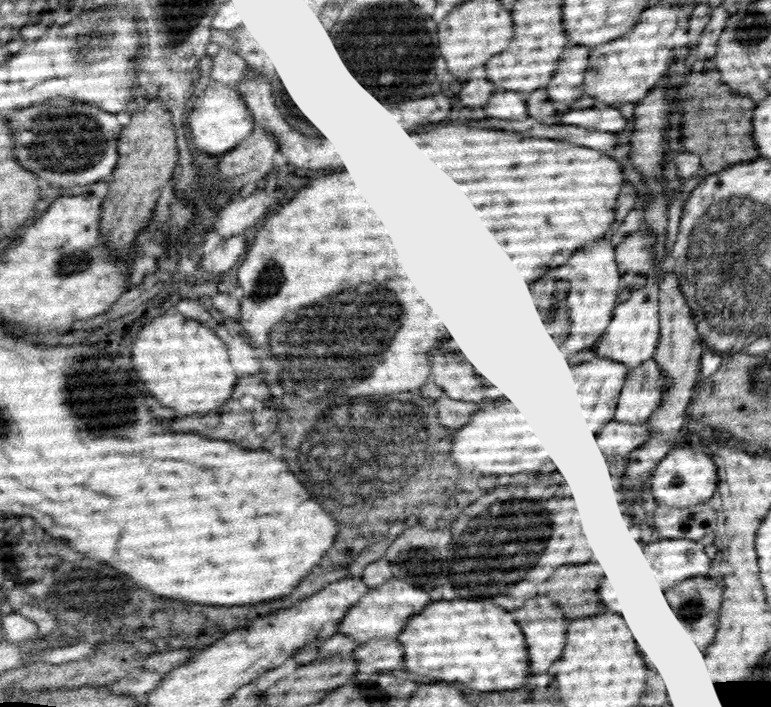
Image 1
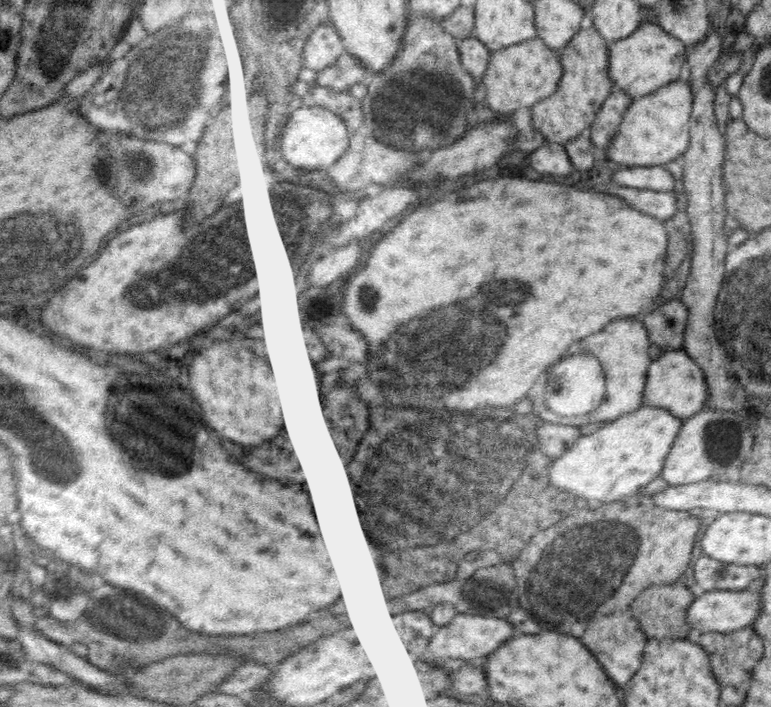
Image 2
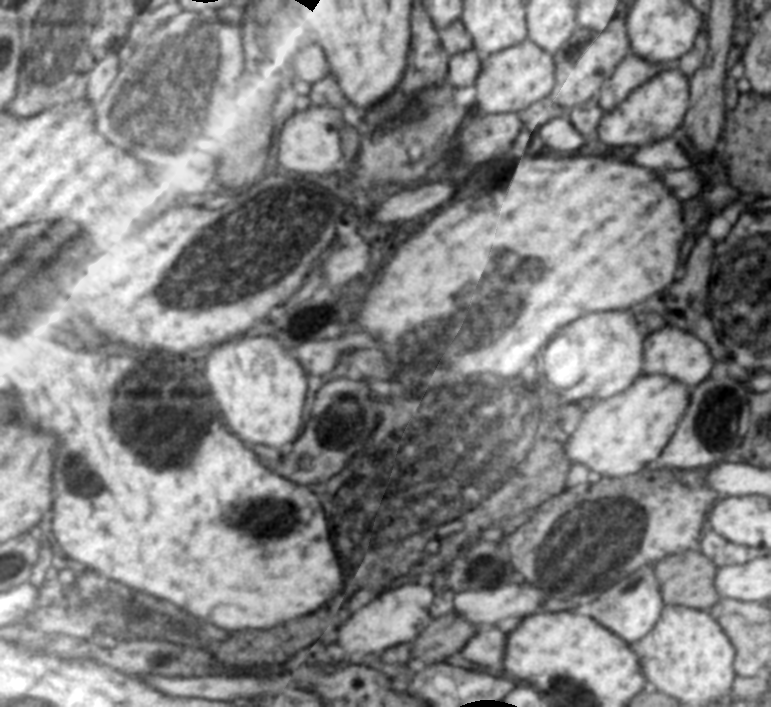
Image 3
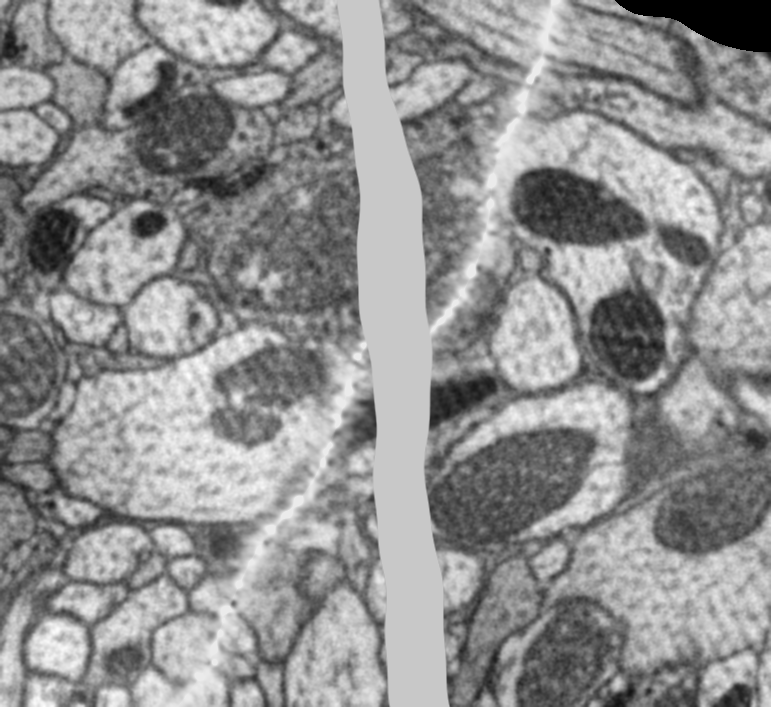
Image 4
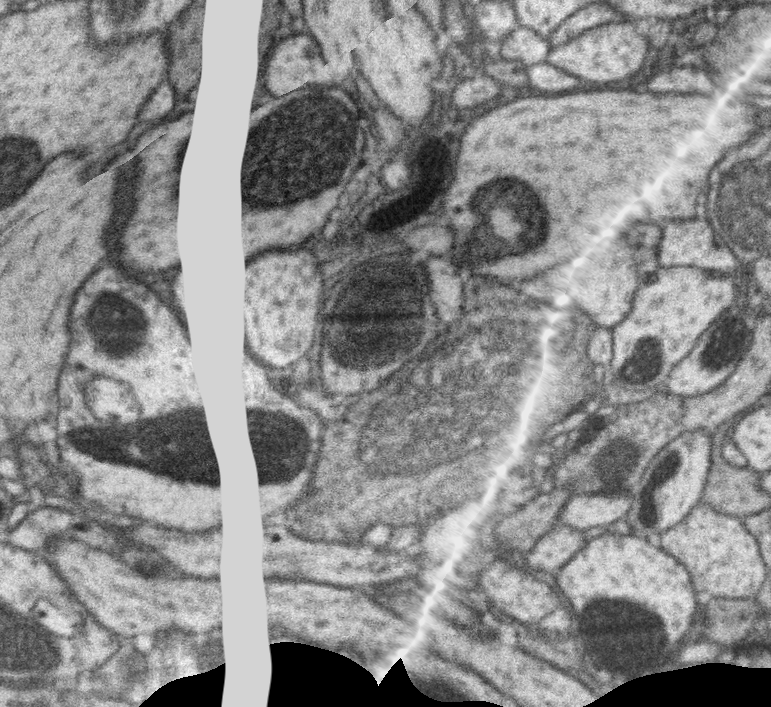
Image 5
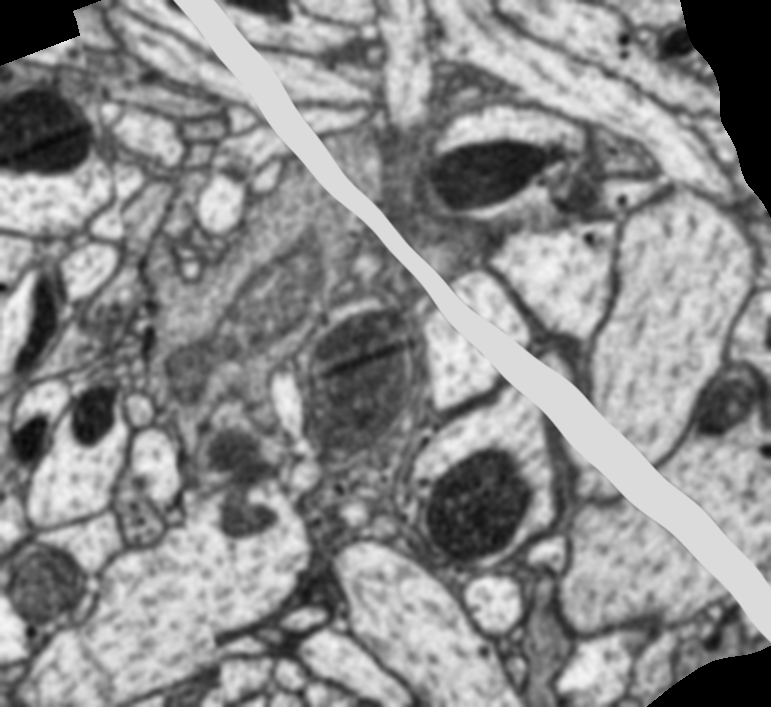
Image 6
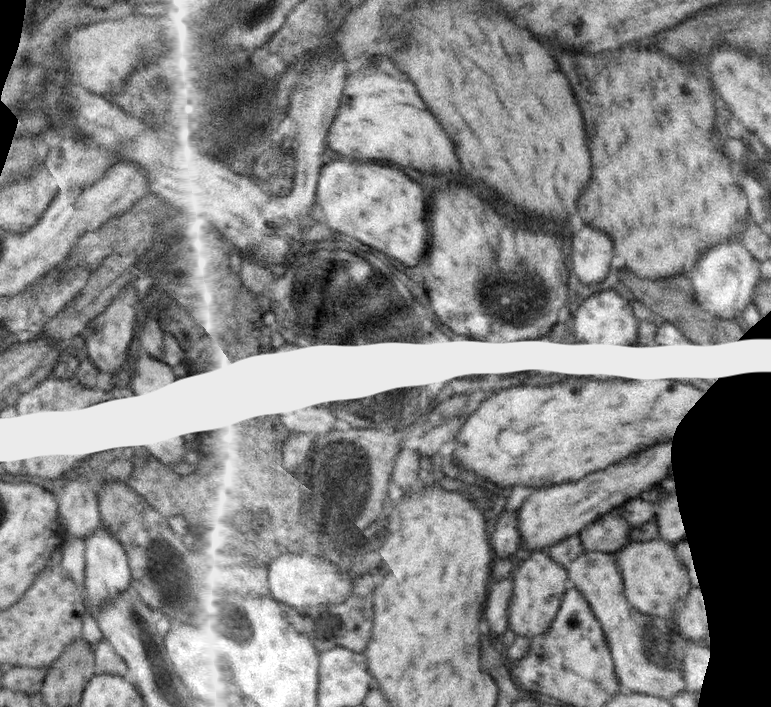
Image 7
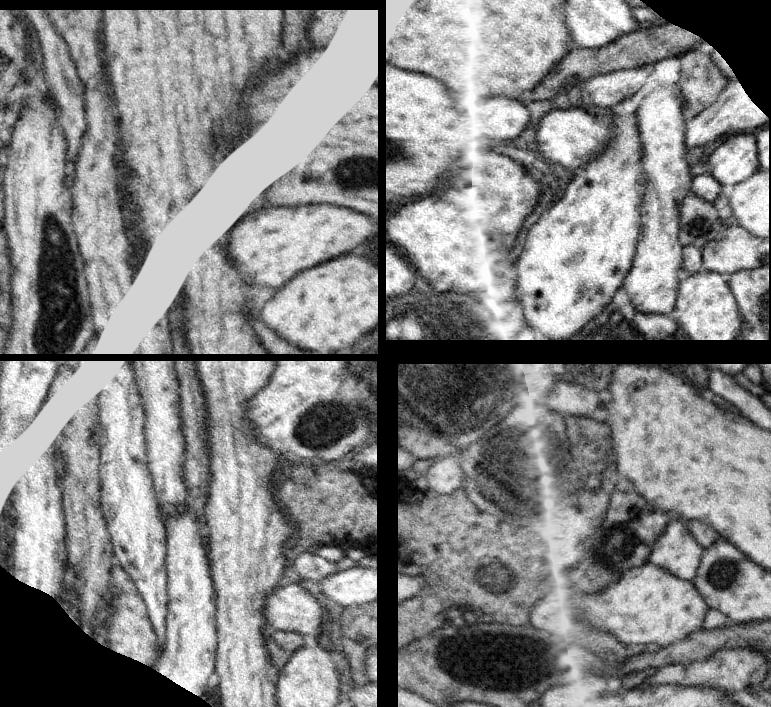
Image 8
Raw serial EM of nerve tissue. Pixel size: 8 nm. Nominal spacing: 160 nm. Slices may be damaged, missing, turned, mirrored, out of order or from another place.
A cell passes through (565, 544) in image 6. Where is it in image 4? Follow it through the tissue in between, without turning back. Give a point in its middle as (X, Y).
(549, 560)

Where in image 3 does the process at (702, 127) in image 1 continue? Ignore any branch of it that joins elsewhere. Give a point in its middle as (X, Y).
(757, 140)

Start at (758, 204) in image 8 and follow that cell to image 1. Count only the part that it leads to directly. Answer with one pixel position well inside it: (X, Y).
(480, 29)

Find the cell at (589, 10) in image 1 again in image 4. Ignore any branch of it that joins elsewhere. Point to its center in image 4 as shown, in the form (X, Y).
(59, 644)

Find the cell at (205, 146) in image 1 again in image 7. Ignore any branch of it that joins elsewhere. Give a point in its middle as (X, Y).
(604, 320)

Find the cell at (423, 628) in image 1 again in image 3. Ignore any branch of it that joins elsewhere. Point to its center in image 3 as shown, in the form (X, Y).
(590, 674)

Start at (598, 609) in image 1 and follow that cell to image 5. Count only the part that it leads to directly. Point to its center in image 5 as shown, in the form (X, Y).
(732, 491)

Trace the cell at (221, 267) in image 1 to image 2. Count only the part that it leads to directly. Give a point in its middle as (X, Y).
(328, 269)

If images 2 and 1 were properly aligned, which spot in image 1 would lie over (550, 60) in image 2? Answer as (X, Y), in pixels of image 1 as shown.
(509, 3)

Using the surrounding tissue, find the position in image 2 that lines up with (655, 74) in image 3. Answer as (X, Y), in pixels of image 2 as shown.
(651, 95)

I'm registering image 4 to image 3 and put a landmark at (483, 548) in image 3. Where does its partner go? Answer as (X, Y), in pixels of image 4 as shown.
(301, 138)

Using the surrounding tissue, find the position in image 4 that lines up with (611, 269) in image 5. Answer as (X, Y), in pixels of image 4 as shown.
(154, 328)

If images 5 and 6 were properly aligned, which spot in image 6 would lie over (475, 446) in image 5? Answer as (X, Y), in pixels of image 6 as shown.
(245, 257)

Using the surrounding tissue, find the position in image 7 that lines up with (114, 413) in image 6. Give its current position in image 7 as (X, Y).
(233, 583)

